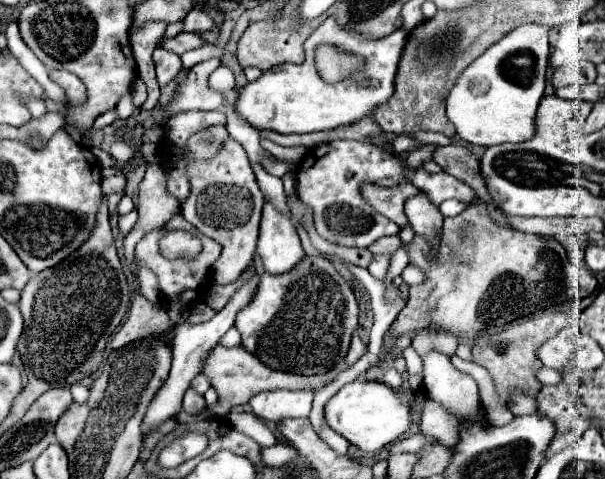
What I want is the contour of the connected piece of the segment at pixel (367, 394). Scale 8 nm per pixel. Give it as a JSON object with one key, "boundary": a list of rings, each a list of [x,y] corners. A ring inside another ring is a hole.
{"boundary":[[[354,379],[344,385],[324,407],[326,423],[354,447],[366,453],[378,453],[384,445],[394,443],[410,427],[410,397],[402,391],[394,391],[384,383]]]}

